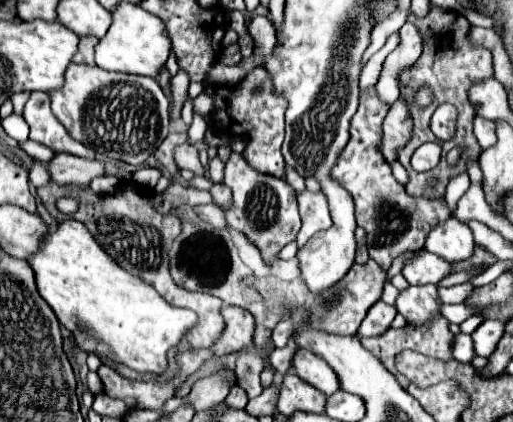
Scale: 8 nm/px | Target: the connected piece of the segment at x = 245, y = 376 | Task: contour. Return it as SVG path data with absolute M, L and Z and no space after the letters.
M268 340L262 348L260 346L252 346L246 352L242 352L236 360L236 378L238 384L246 390L248 398L256 398L262 394L262 384L260 384L260 372L266 366L268 354L274 350L272 340Z

